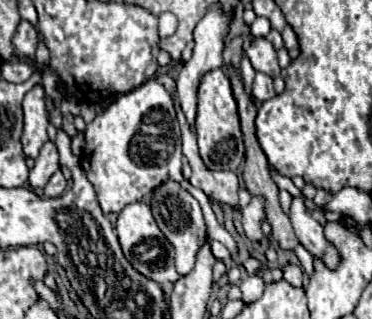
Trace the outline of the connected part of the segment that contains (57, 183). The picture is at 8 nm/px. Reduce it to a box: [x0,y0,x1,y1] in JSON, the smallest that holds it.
[45,172,67,198]

